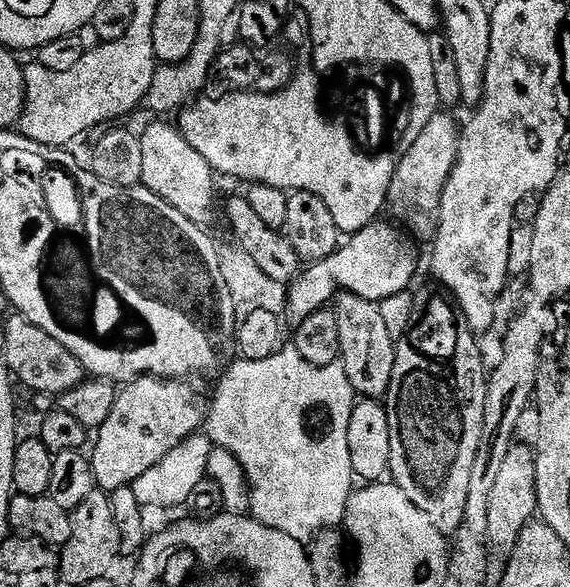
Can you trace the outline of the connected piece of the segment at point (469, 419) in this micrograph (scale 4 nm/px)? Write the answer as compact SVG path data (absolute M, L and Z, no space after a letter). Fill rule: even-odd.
M448 291L433 293L421 305L421 314L413 321L413 326L409 329L409 334L405 337L405 342L397 345L397 358L395 359L395 371L391 371L391 383L383 398L383 404L387 411L387 423L391 423L391 459L389 460L389 473L392 484L398 485L415 503L415 507L424 511L435 523L435 527L441 533L452 535L456 532L460 523L467 516L465 508L471 504L471 471L475 471L475 455L481 446L481 436L483 435L483 423L485 422L485 400L487 399L487 365L481 358L481 349L477 346L478 334L474 333L463 311L453 299L453 294Z

